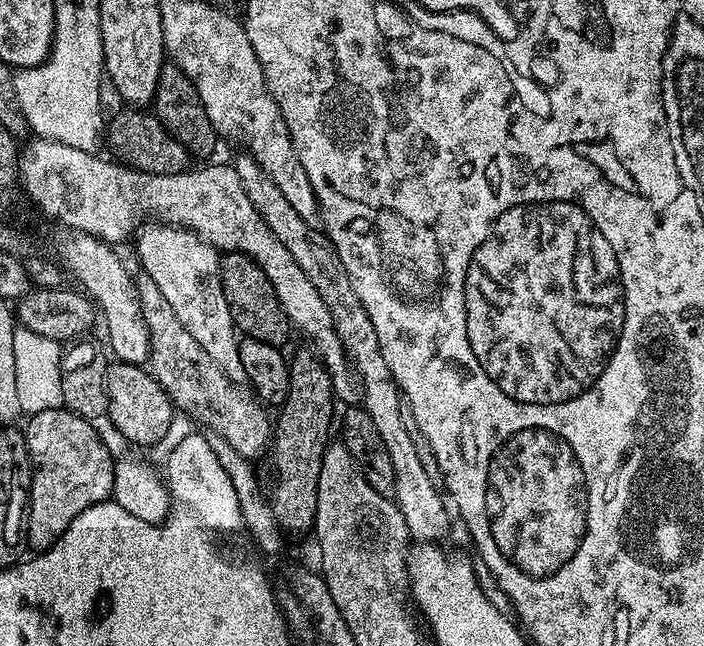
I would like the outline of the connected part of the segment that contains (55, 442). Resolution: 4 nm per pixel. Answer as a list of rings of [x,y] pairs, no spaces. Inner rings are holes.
[[[61,406],[50,410],[42,410],[38,414],[28,416],[26,422],[28,422],[28,425],[23,425],[22,431],[32,459],[32,489],[28,492],[28,511],[26,513],[26,544],[29,549],[43,550],[52,546],[53,542],[66,530],[66,526],[70,526],[70,522],[74,522],[74,518],[78,518],[78,514],[82,514],[82,510],[90,510],[90,506],[103,504],[111,497],[115,476],[114,455],[112,456],[111,450],[104,445],[104,440],[100,437],[99,430],[96,429],[97,425],[91,420],[74,414],[66,407]]]

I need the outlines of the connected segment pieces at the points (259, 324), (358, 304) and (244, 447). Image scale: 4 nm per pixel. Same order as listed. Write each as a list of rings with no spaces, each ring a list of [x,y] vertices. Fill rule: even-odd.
[[[226,252],[220,257],[220,277],[222,290],[226,294],[226,306],[230,306],[230,318],[236,323],[237,333],[283,349],[290,325],[278,302],[278,294],[274,294],[274,286],[270,286],[270,278],[266,278],[266,270],[262,270],[262,266],[258,266],[251,256],[241,252]]]
[[[251,154],[243,155],[234,160],[234,167],[250,202],[254,202],[254,210],[258,210],[266,226],[274,230],[278,242],[282,242],[282,246],[290,250],[294,262],[302,266],[306,278],[310,278],[314,290],[318,290],[322,302],[326,302],[326,310],[330,310],[334,318],[338,338],[342,338],[342,346],[348,351],[348,358],[352,361],[353,369],[360,381],[362,406],[370,414],[374,427],[378,429],[378,434],[390,453],[396,487],[394,499],[400,507],[400,513],[406,518],[411,539],[421,544],[442,542],[440,540],[448,536],[449,505],[441,489],[435,488],[429,481],[429,475],[422,470],[421,463],[425,457],[416,449],[417,437],[410,431],[406,408],[402,403],[402,393],[390,374],[390,366],[386,366],[382,346],[378,346],[378,332],[374,330],[374,322],[370,322],[370,314],[366,314],[366,306],[362,306],[362,298],[358,298],[358,290],[354,290],[352,276],[346,274],[346,266],[342,266],[342,258],[338,258],[338,254],[332,249],[327,235],[319,227],[302,222],[301,216],[294,211],[294,206],[290,206],[286,194],[282,194],[282,190],[274,186],[274,182],[262,170],[259,162]]]
[[[140,274],[135,277],[136,293],[140,299],[142,318],[150,334],[150,350],[146,361],[152,376],[162,386],[162,390],[172,399],[173,405],[189,412],[200,424],[205,424],[209,433],[226,438],[242,458],[255,461],[265,455],[274,435],[274,424],[267,416],[265,405],[247,387],[231,380],[198,342],[194,342],[190,330],[178,322],[170,302],[162,298],[162,290],[154,278]]]

